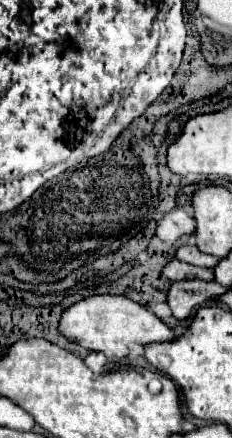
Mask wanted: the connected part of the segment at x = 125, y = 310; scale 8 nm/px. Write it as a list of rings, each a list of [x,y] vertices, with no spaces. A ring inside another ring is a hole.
[[[94,295],[64,311],[60,321],[60,333],[70,341],[82,345],[88,351],[100,351],[108,359],[124,359],[130,353],[130,345],[150,345],[174,341],[172,329],[162,323],[152,311],[134,303],[128,297],[118,295]]]

